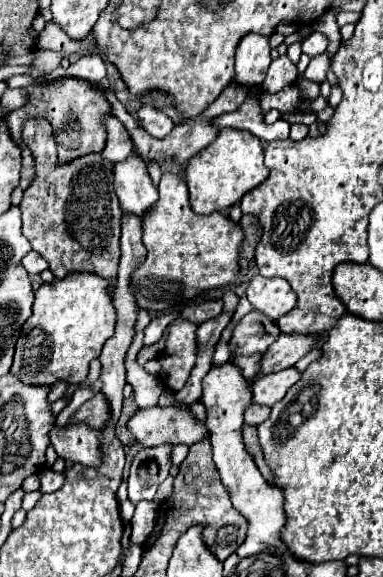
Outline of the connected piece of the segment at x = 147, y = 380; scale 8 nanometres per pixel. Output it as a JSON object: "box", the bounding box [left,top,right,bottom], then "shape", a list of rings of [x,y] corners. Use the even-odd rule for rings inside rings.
{"box":[125,332,165,408],"shape":[[[135,332],[133,342],[127,350],[125,356],[125,364],[127,364],[127,382],[133,386],[133,396],[135,396],[135,404],[139,408],[151,408],[157,406],[157,400],[161,396],[161,392],[165,390],[165,386],[161,384],[159,376],[153,376],[149,372],[143,370],[143,366],[139,366],[135,362],[137,352],[143,346],[143,332]]]}

